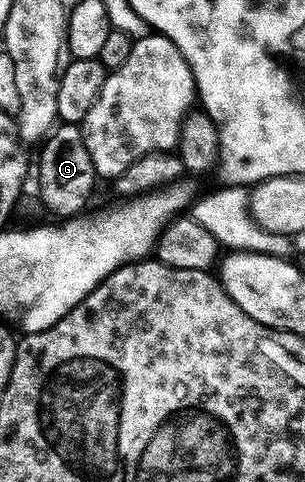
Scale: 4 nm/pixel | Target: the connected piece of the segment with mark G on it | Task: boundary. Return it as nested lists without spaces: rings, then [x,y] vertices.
[[[60,123],[52,128],[40,149],[41,199],[59,217],[79,216],[98,182],[94,161],[90,161],[90,149],[86,149],[83,130],[75,123]]]

